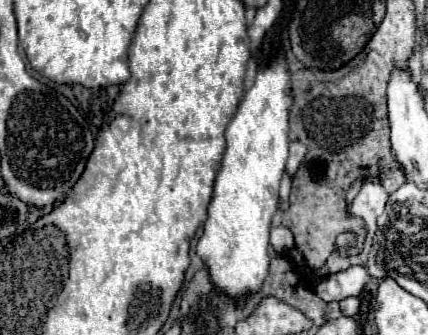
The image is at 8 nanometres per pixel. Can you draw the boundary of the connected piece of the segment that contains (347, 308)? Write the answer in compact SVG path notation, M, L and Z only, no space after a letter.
M345 297L339 301L339 305L341 305L343 315L347 315L347 317L353 317L359 311L359 299L357 297Z

